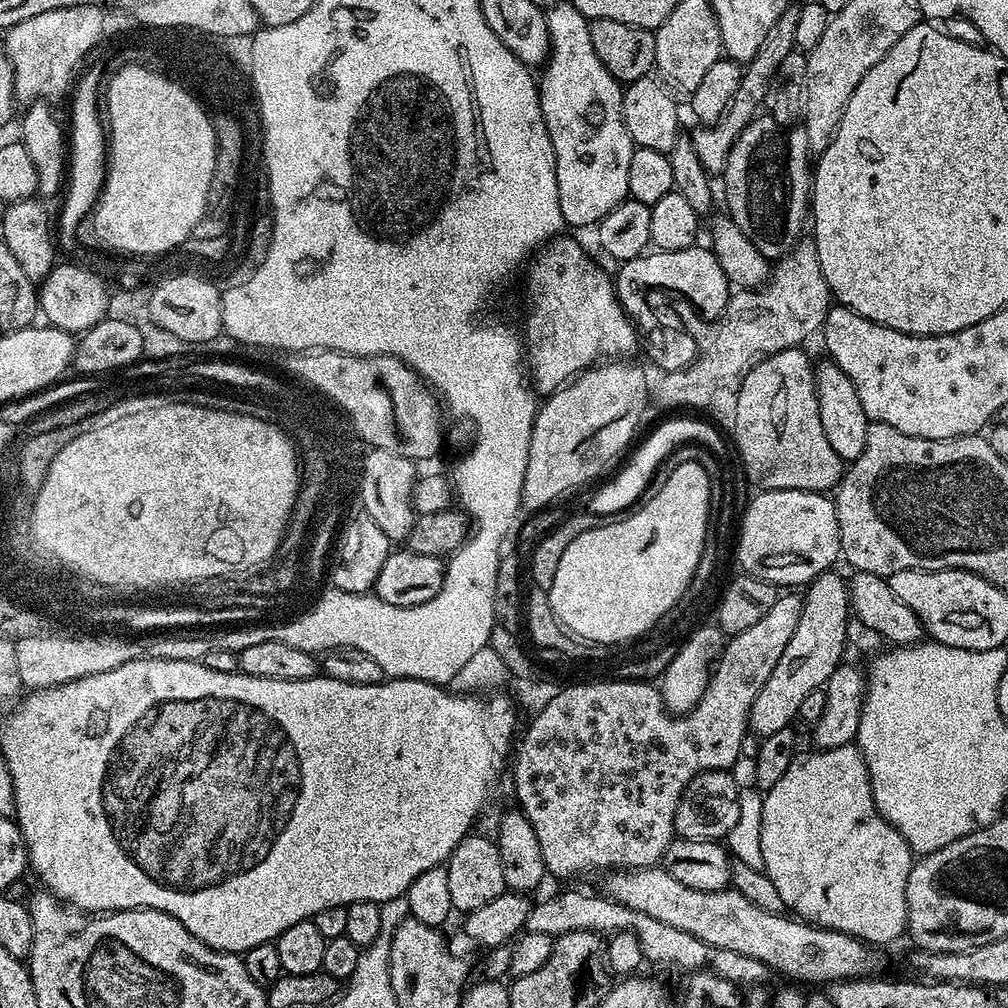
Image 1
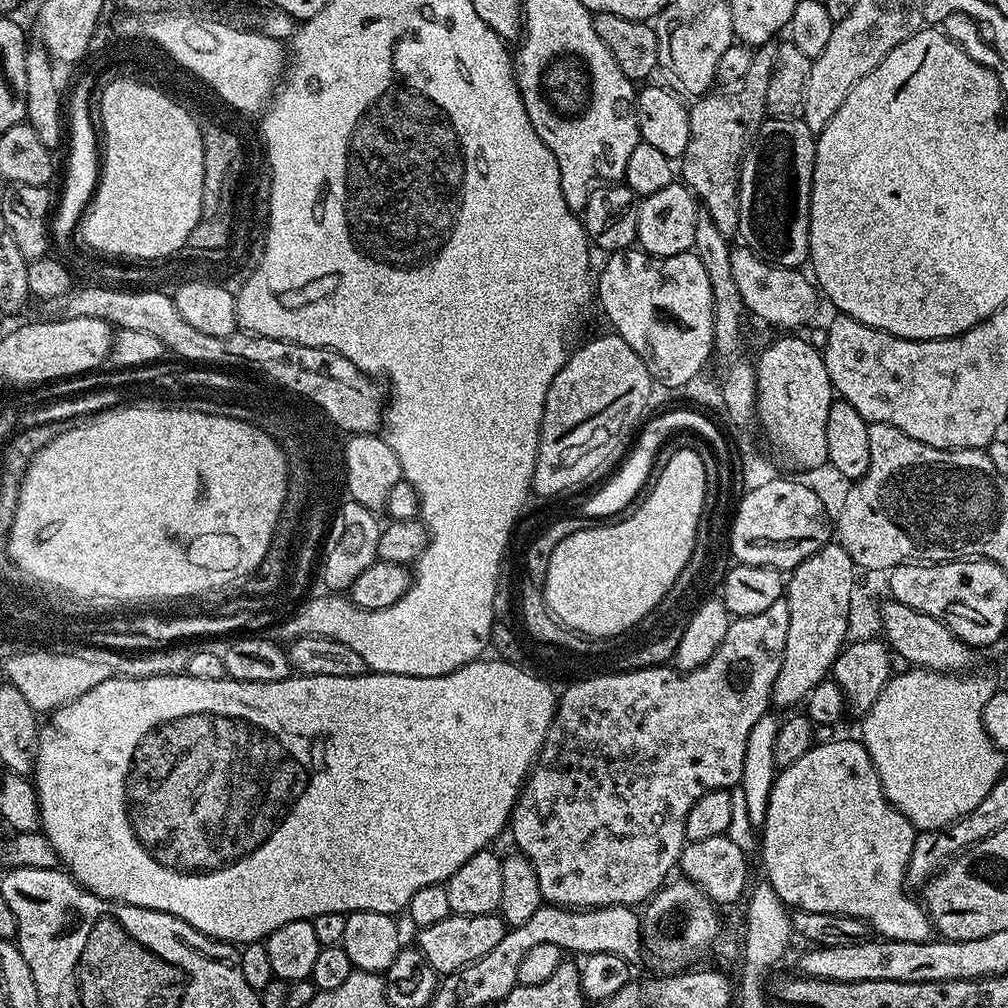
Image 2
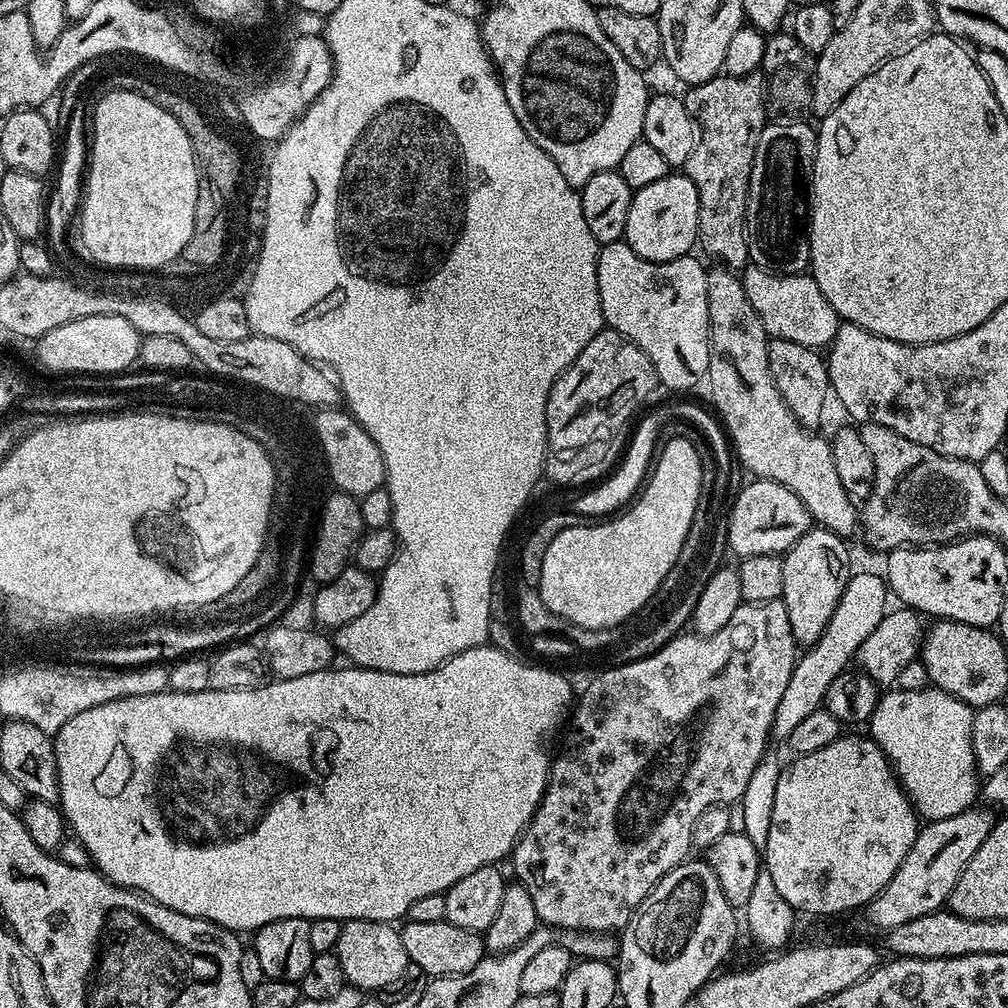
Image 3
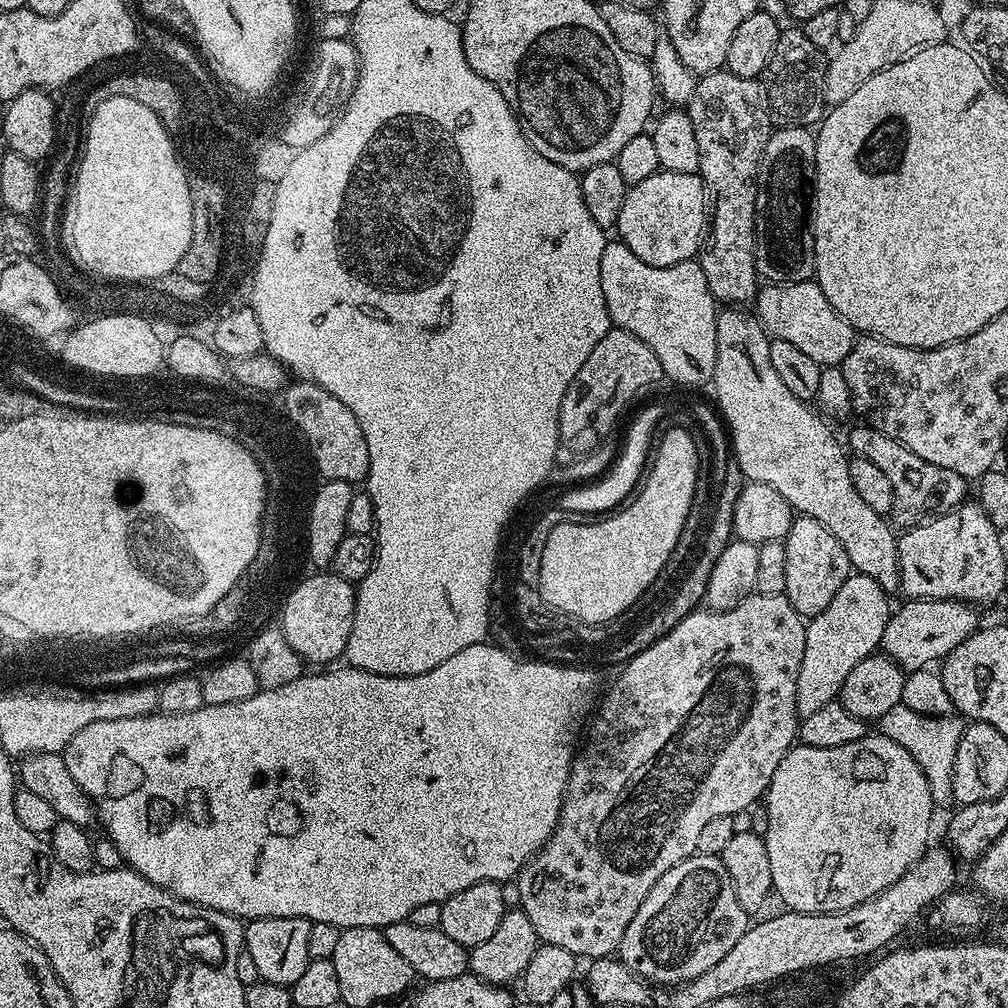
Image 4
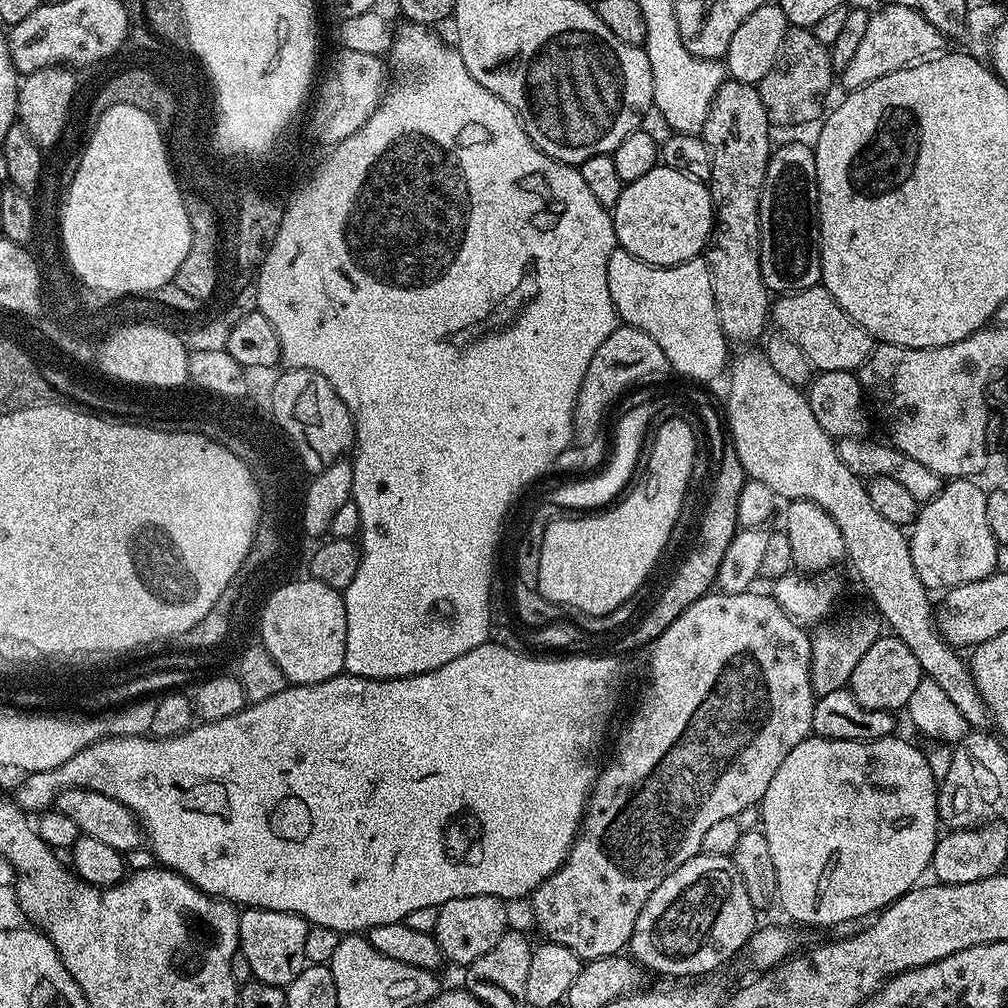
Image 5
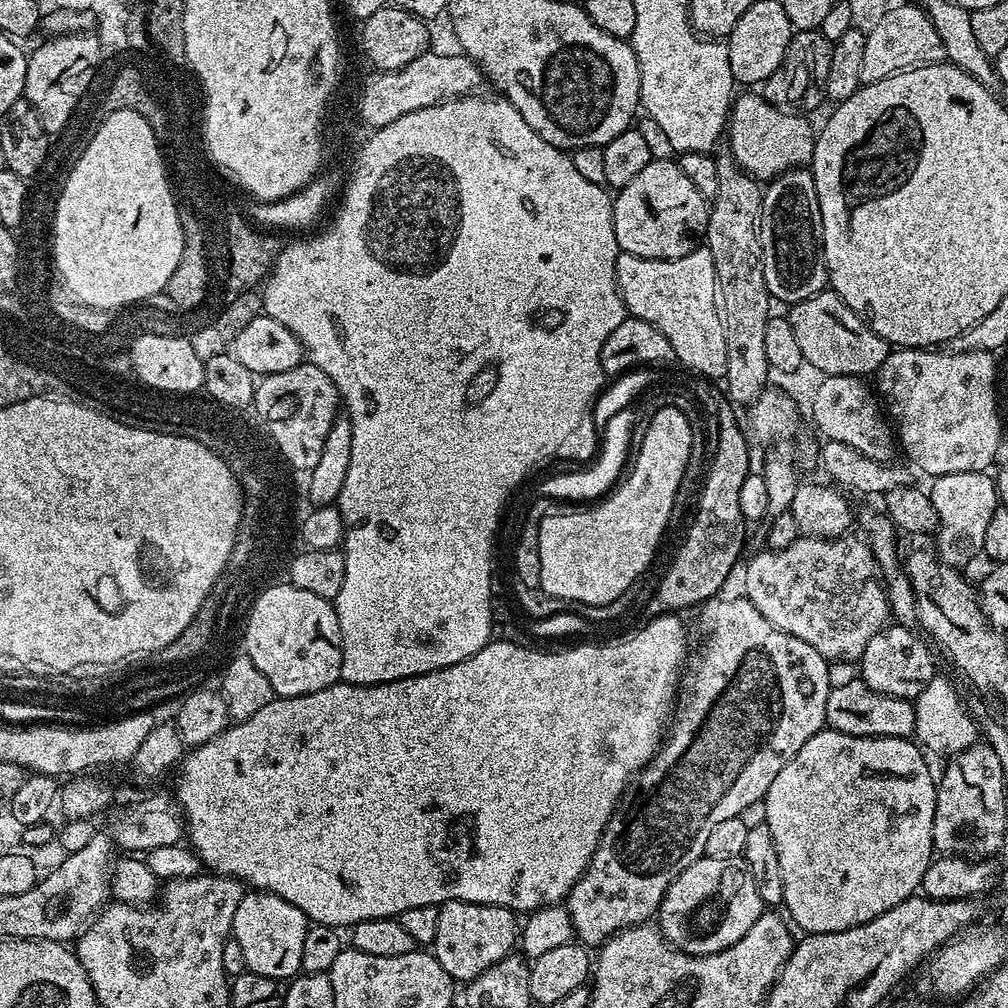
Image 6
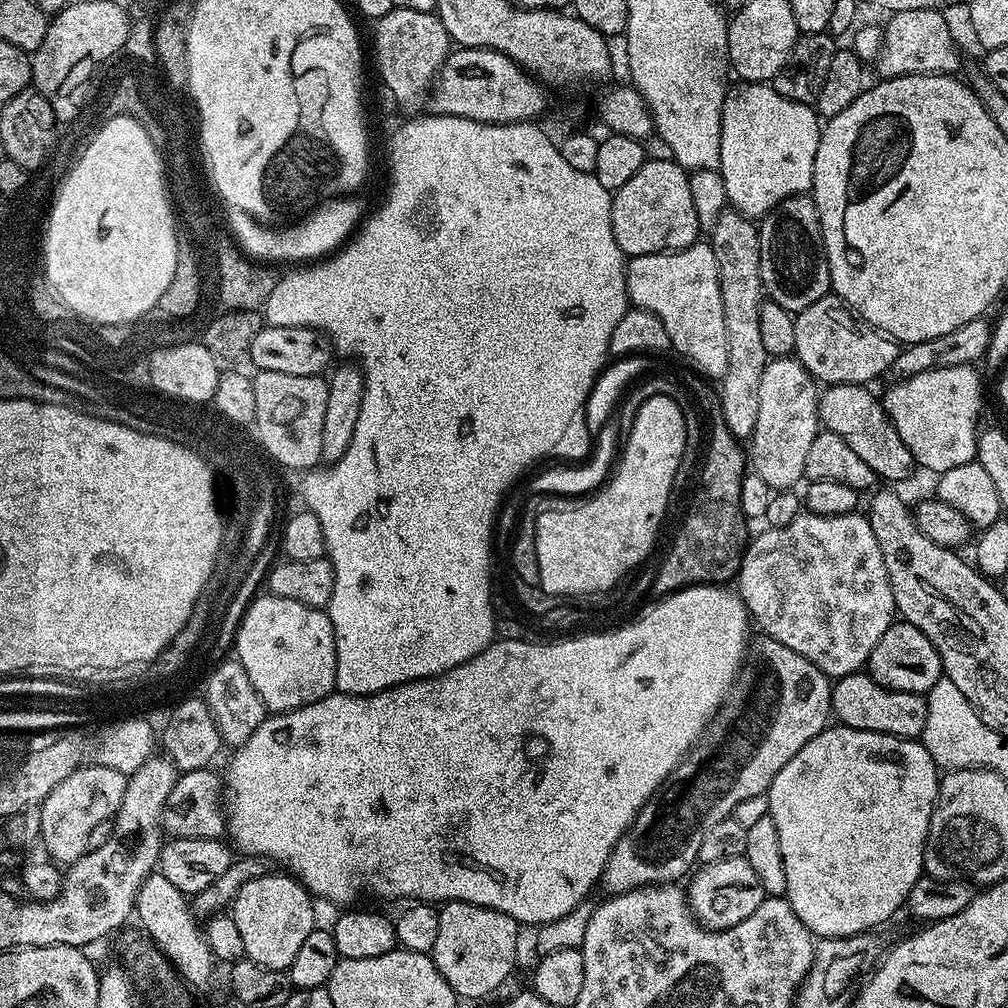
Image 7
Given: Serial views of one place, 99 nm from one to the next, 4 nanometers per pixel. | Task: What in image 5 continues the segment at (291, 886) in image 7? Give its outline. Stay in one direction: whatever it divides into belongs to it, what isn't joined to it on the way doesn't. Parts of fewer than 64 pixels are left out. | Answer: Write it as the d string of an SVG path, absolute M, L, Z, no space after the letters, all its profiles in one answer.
M244 908L240 912L238 951L246 954L246 962L250 962L253 977L279 988L294 982L294 978L298 978L298 974L302 974L306 966L306 934L309 927L303 916L295 916L282 910Z

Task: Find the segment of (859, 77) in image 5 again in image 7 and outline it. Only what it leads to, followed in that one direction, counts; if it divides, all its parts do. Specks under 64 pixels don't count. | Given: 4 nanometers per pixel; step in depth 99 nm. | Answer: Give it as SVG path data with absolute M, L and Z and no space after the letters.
M934 8L922 10L902 10L891 13L887 17L888 25L883 25L883 40L878 57L874 61L877 77L891 78L893 76L943 76L959 73L960 52L956 49L956 40L952 37L952 28L944 17L943 11Z

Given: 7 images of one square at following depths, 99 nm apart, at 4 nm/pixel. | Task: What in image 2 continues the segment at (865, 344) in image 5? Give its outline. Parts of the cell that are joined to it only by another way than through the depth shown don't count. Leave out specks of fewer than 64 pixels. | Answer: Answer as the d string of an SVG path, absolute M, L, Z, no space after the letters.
M739 247L732 248L730 267L734 274L734 283L738 285L738 294L742 294L745 309L776 328L784 328L780 330L804 330L800 328L806 327L815 318L816 307L822 304L817 285L807 275L804 277L803 271L777 268L775 264L766 263L751 248Z

